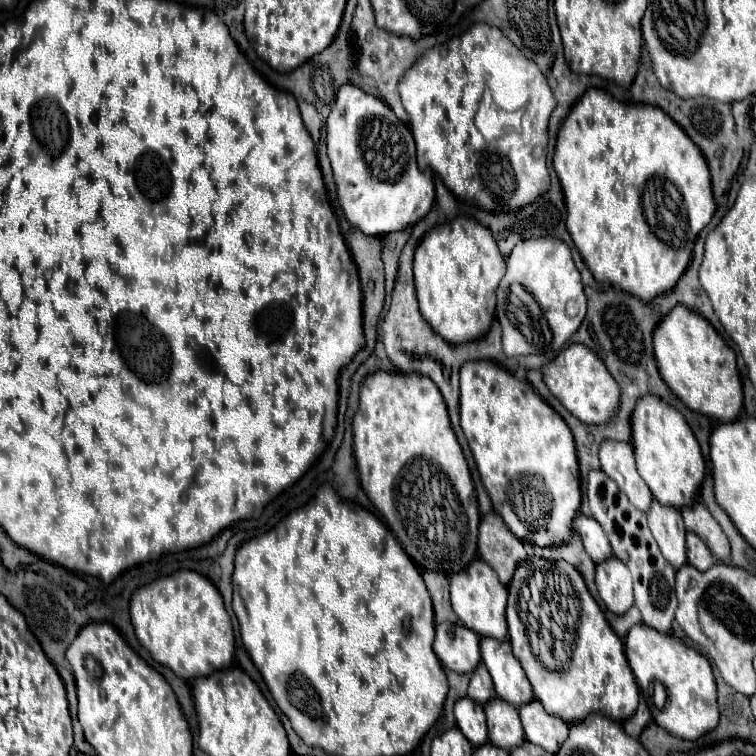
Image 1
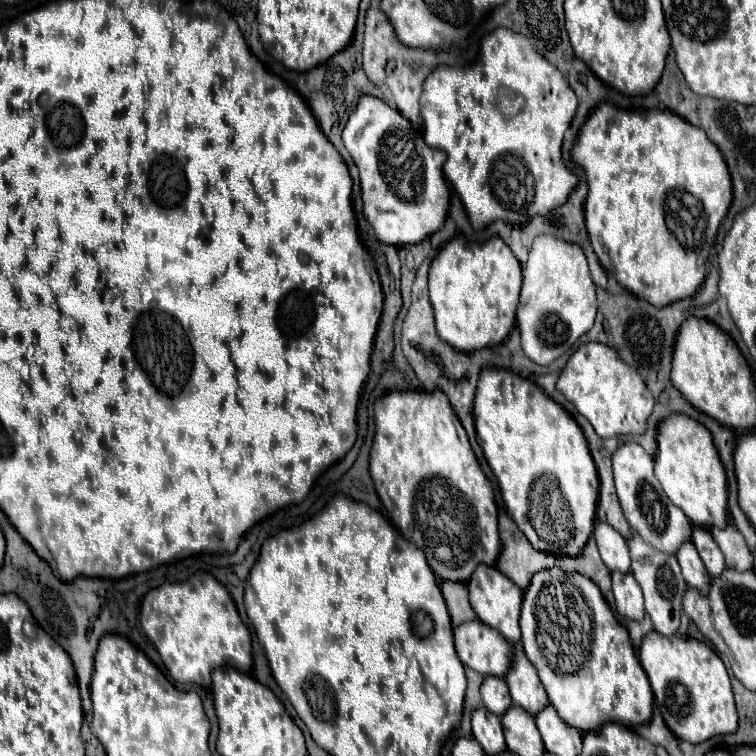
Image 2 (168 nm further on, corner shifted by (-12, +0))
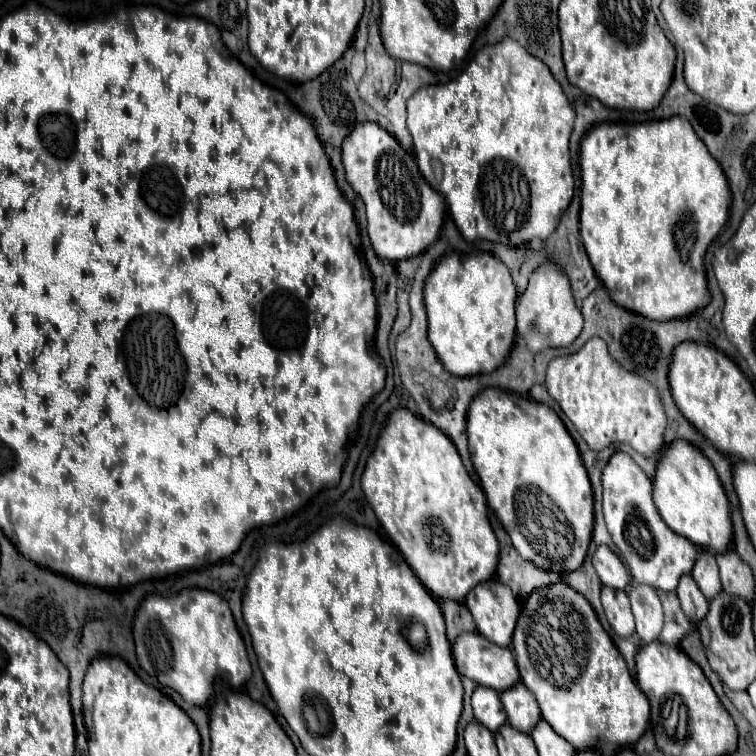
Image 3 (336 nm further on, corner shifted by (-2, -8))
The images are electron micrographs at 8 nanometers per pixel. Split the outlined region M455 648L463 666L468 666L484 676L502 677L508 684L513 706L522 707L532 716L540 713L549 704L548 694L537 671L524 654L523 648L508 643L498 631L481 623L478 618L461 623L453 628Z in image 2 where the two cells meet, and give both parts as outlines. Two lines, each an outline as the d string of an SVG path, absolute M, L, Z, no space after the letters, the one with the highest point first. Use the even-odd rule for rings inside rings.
M478 618L453 628L455 648L463 666L484 676L505 677L512 665L513 644Z
M522 647L513 648L512 665L503 678L508 684L513 706L522 707L524 711L535 716L549 704L548 694Z

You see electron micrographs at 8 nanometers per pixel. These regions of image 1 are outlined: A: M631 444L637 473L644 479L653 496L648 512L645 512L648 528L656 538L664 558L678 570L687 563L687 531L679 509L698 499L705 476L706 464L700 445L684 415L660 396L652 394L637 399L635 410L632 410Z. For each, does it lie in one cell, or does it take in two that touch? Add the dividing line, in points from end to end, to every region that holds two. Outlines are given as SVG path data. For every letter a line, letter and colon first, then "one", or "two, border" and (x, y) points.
A: two, border (652, 498), (661, 504), (671, 505), (678, 509)

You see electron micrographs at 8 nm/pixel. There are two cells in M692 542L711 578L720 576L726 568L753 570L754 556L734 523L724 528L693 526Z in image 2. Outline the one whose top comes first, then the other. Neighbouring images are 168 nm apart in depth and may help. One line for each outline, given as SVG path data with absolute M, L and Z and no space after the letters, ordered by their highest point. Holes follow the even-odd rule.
M729 522L724 528L712 527L709 530L724 554L727 568L741 572L753 570L754 556L734 523Z
M693 526L692 542L698 554L700 554L710 577L716 578L716 576L720 576L727 568L725 557L720 547L717 547L710 530Z

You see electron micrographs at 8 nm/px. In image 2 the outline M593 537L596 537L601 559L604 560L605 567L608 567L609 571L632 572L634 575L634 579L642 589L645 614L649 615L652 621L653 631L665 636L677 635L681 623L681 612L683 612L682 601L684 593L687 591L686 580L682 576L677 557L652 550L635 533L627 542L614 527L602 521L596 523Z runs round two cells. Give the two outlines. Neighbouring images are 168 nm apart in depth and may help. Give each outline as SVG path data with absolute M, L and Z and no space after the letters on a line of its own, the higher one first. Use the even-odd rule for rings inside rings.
M598 521L593 537L596 537L601 559L604 560L605 567L608 567L609 571L631 572L629 544L614 527Z
M633 534L629 544L631 556L631 572L642 589L645 614L652 621L653 631L665 636L677 635L680 625L682 601L687 591L686 580L682 576L677 557L660 551L652 550L637 534Z

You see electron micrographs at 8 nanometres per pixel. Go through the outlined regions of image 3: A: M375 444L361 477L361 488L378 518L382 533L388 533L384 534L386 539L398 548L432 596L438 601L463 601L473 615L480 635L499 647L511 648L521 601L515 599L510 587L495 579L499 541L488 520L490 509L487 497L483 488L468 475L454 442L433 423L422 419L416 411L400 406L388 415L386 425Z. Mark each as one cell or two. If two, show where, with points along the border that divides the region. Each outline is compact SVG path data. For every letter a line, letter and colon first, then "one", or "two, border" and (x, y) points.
A: two, border (494, 578), (479, 582), (464, 597), (464, 601)

